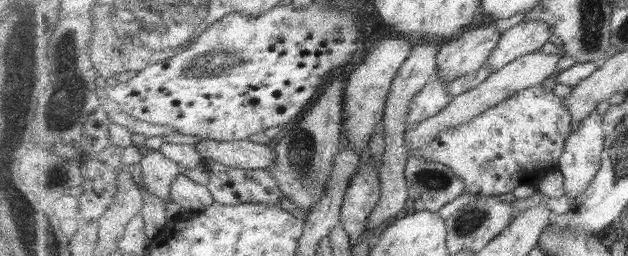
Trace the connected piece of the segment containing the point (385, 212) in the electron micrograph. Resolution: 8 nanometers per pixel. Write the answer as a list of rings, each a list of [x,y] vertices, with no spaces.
[[[422,43],[416,44],[413,47],[411,56],[407,59],[407,62],[399,70],[398,77],[395,77],[391,92],[389,93],[386,101],[385,115],[383,120],[384,125],[384,141],[385,152],[382,155],[382,163],[380,167],[380,182],[382,183],[382,194],[379,200],[379,205],[375,206],[375,210],[371,212],[369,220],[367,220],[367,226],[363,230],[363,235],[367,235],[369,231],[377,229],[379,225],[383,225],[387,219],[400,217],[405,211],[405,205],[407,205],[407,199],[409,199],[408,181],[406,174],[406,166],[408,163],[408,157],[410,147],[407,146],[405,141],[405,135],[407,127],[405,127],[405,120],[407,120],[407,114],[411,110],[411,101],[425,85],[435,81],[435,78],[439,75],[438,56],[441,44],[434,43]]]

